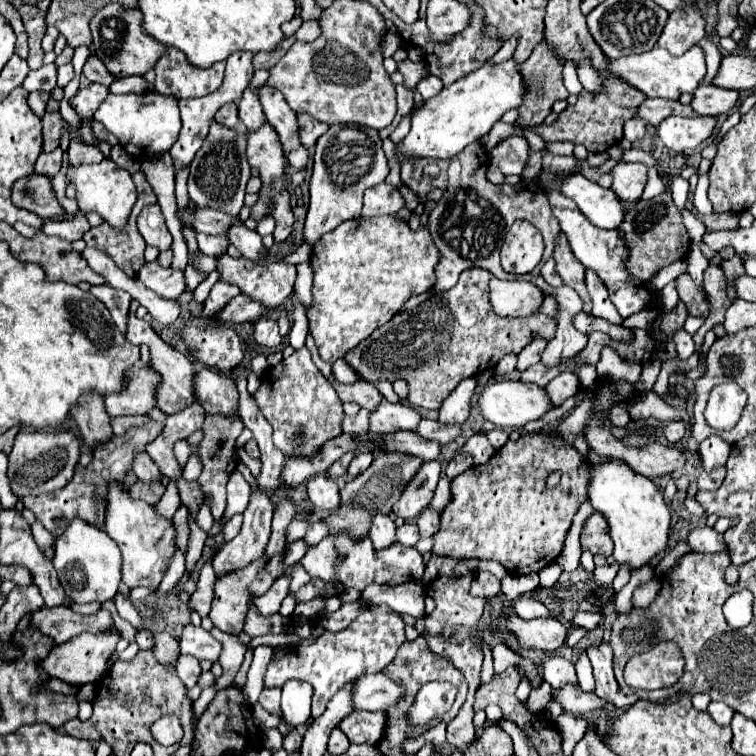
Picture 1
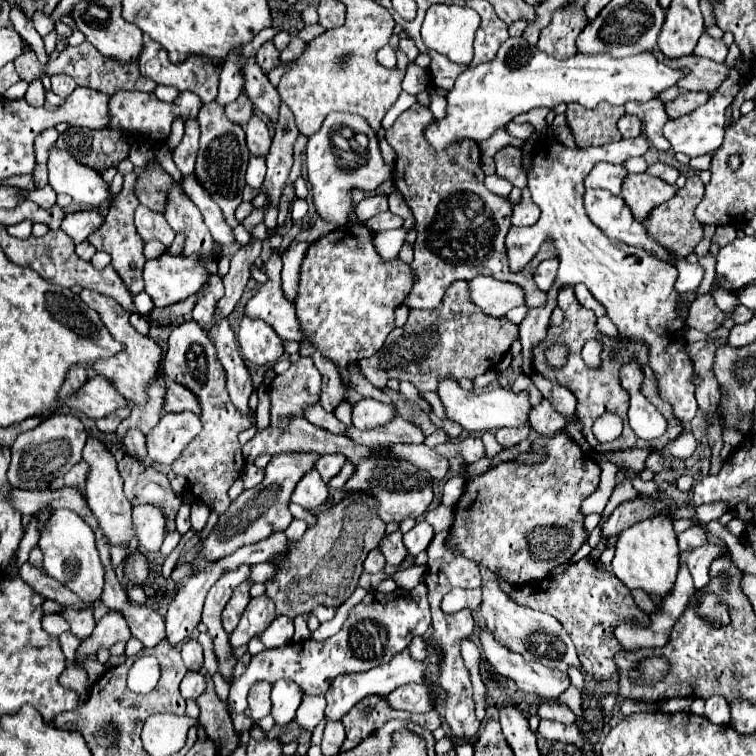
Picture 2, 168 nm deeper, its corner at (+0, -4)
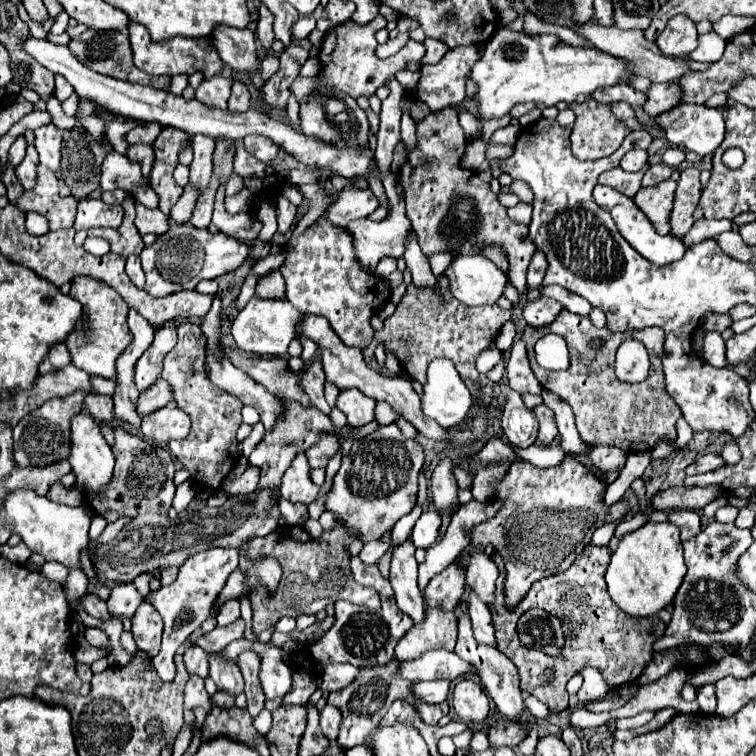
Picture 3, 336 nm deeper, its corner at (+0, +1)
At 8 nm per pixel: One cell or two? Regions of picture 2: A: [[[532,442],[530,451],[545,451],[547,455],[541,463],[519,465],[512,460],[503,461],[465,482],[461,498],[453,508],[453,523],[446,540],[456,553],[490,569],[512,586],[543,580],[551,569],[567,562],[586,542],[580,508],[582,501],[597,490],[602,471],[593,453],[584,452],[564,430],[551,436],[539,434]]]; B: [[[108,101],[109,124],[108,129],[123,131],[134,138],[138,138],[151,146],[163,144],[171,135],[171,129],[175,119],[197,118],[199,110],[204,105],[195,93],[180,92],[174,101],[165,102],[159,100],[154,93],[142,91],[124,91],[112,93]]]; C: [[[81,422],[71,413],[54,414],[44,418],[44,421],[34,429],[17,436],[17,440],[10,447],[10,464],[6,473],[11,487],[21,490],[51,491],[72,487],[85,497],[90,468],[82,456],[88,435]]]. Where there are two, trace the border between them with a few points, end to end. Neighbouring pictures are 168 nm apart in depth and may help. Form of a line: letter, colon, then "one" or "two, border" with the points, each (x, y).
A: one
B: one
C: two, border (82, 460), (77, 462), (63, 476), (55, 478), (48, 485), (48, 488)

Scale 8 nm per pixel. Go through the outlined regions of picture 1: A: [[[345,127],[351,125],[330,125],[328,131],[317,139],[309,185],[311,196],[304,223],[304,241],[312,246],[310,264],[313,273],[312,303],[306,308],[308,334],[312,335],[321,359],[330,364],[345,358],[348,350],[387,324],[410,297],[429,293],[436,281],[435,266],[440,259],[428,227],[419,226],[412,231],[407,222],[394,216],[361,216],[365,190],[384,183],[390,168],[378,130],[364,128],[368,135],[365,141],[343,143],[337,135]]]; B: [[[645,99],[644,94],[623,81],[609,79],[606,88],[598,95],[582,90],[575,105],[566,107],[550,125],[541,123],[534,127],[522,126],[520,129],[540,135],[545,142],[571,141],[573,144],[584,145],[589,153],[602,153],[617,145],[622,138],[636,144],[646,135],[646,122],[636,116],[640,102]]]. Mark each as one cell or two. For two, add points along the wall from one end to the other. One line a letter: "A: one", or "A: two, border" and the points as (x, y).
A: two, border (360, 216), (341, 222), (325, 232), (312, 246)
B: two, border (635, 116), (631, 116), (623, 122), (622, 134), (624, 137)

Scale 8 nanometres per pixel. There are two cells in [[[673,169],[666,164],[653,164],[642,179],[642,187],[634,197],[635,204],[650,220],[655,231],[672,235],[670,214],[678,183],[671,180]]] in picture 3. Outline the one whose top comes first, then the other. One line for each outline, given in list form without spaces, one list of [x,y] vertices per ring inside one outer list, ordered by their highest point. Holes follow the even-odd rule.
[[[653,164],[648,168],[642,179],[642,187],[651,187],[671,178],[673,169],[666,164]]]
[[[668,179],[655,186],[641,187],[634,197],[635,204],[647,216],[658,234],[673,234],[670,214],[677,188],[678,183]]]

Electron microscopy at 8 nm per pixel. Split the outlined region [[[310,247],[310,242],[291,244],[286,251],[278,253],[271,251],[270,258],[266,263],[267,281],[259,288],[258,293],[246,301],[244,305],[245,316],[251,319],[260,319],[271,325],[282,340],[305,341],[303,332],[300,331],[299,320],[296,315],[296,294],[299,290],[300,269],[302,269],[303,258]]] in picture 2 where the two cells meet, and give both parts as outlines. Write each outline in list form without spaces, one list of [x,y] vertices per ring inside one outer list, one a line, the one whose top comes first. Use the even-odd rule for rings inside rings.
[[[310,242],[291,244],[286,251],[280,253],[282,260],[282,290],[285,298],[296,306],[296,294],[299,290],[300,269],[303,258],[310,247]]]
[[[278,250],[271,251],[266,263],[267,281],[258,293],[246,301],[245,316],[260,319],[271,325],[282,340],[305,341],[300,331],[296,306],[285,298],[282,290],[282,260]]]

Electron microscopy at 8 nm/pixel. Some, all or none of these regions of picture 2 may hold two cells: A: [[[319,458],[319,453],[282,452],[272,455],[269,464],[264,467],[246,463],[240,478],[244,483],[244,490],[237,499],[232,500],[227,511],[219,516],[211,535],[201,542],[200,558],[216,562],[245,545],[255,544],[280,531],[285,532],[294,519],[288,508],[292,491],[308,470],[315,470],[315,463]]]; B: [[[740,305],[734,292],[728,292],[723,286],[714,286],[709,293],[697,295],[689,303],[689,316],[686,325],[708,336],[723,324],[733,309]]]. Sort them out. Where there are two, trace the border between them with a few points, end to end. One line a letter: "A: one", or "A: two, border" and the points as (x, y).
A: two, border (263, 467), (263, 476), (260, 481), (253, 487), (244, 490)
B: two, border (710, 292), (714, 302), (727, 316)

